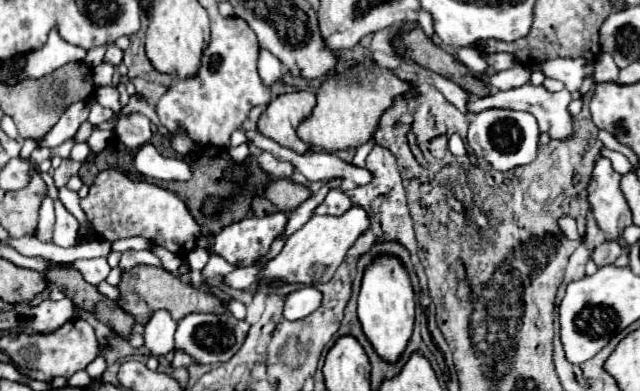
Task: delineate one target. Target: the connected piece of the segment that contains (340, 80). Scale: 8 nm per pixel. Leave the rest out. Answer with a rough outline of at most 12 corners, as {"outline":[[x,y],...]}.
{"outline":[[361,61],[317,91],[297,135],[357,149],[409,85]]}

